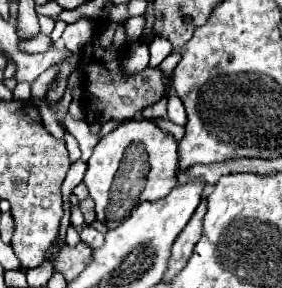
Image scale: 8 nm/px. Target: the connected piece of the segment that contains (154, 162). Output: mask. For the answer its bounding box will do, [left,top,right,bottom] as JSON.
[83,121,177,229]

